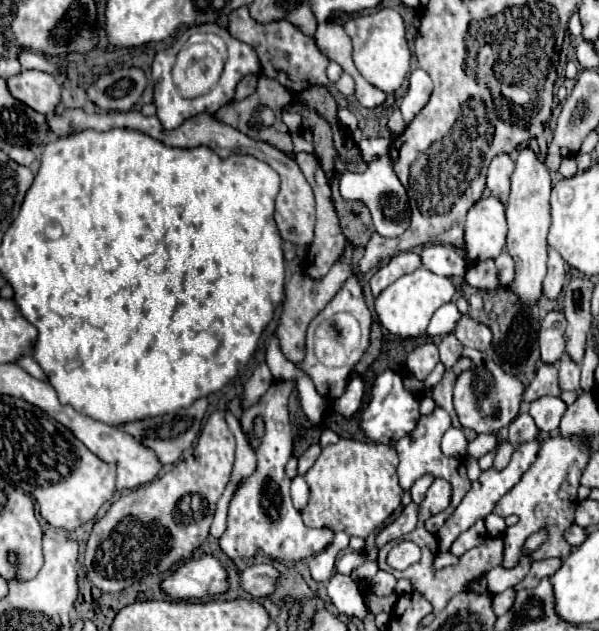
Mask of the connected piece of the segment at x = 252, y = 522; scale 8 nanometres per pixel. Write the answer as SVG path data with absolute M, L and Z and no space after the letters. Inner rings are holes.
M275 382L257 404L243 410L241 426L243 430L251 430L253 418L263 416L265 420L265 436L261 446L257 448L257 470L251 474L235 492L231 504L229 504L229 516L227 516L227 530L219 538L221 550L231 560L249 560L259 550L273 560L303 560L309 556L319 554L325 550L325 546L331 542L333 532L327 528L307 528L301 520L301 512L295 510L291 496L289 496L289 484L291 478L285 474L285 466L289 458L293 456L293 436L291 436L291 424L289 424L289 410L287 400L291 394L293 382Z

